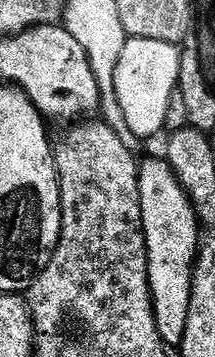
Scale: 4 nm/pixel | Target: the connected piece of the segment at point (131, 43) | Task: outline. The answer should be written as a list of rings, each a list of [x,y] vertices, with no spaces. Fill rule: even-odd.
[[[154,38],[125,39],[122,58],[118,60],[118,70],[114,74],[114,90],[118,94],[118,103],[122,106],[122,114],[126,114],[126,126],[134,130],[141,138],[156,136],[165,131],[166,109],[170,107],[170,98],[178,91],[180,83],[181,49],[170,42],[154,42]]]

